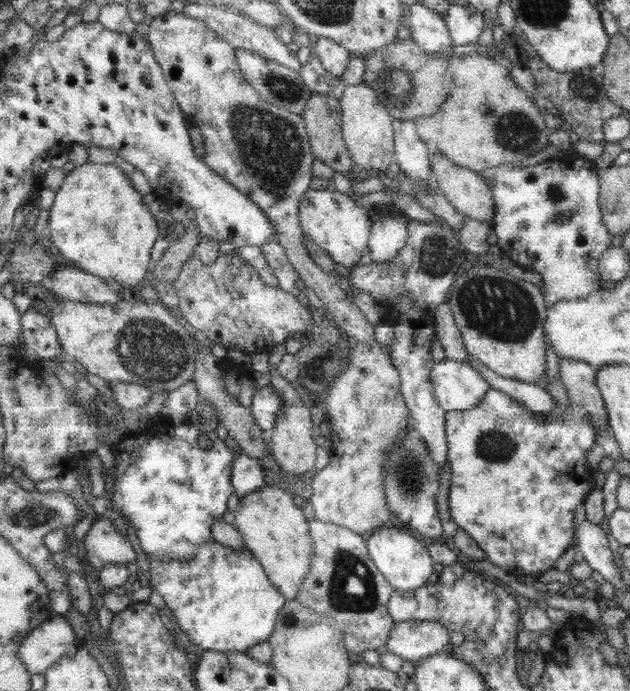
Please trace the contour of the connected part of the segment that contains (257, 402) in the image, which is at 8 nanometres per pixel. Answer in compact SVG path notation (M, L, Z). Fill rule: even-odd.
M267 385L257 389L250 407L256 423L263 430L273 430L279 413L284 408L284 402L281 401L280 394L271 385Z

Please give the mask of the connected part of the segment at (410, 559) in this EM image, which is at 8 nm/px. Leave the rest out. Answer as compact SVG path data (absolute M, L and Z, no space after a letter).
M384 527L366 536L368 551L377 568L385 579L398 590L418 590L432 582L435 575L435 561L423 540L417 540L417 534L403 530L401 527Z

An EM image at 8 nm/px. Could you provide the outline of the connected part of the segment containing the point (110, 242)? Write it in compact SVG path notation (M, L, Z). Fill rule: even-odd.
M87 162L81 166L75 167L70 173L68 173L63 186L61 186L61 188L56 192L56 201L49 209L47 223L50 228L50 241L52 242L53 248L64 262L97 275L99 278L104 279L113 286L116 285L116 283L113 284L114 281L120 282L123 288L123 293L128 295L134 295L134 291L138 288L138 285L143 278L147 276L147 272L149 272L149 269L151 269L150 267L154 264L151 261L151 250L153 250L153 246L155 246L155 242L157 242L157 238L160 236L157 219L155 219L153 214L149 212L149 208L145 206L143 195L139 194L139 192L133 188L133 184L131 184L129 178L127 178L127 176L123 174L123 170L117 168L115 164L91 164Z

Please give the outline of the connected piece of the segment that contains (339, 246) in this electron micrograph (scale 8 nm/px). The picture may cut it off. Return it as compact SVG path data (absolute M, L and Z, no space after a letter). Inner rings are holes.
M332 187L322 190L309 189L303 197L300 208L300 221L304 235L314 244L327 251L327 254L345 270L366 260L372 237L373 212Z

